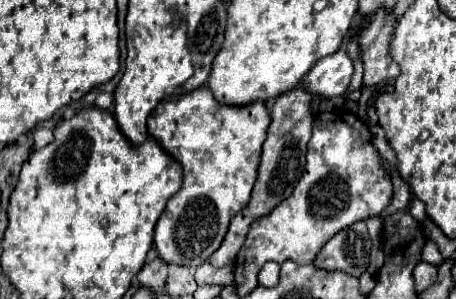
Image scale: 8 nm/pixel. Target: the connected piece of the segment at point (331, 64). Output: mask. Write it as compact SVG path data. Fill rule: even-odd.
M338 50L328 58L320 58L316 66L304 76L304 86L318 96L342 96L354 74L354 62L346 50Z

